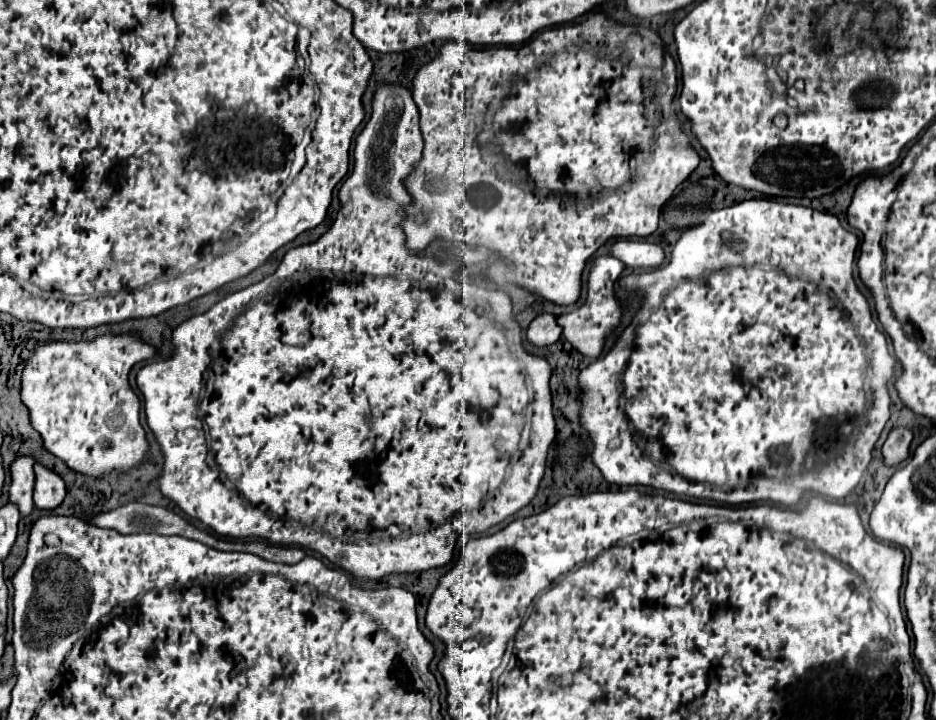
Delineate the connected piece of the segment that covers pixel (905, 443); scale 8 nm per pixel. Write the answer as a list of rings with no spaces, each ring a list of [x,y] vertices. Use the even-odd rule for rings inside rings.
[[[896,427],[890,431],[884,447],[882,447],[882,455],[884,455],[884,463],[888,467],[894,467],[898,463],[902,463],[908,453],[910,453],[910,443],[912,443],[914,435],[910,427]]]

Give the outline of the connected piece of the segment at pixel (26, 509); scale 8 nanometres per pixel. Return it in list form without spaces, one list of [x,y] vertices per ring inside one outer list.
[[[20,455],[14,459],[14,463],[10,465],[10,475],[12,475],[12,483],[10,483],[10,501],[18,505],[20,515],[28,515],[34,507],[32,503],[32,489],[34,489],[34,457],[28,455]]]

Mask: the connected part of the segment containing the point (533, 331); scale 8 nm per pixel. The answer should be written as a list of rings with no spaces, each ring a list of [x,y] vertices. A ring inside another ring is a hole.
[[[542,313],[530,323],[526,335],[528,335],[530,343],[534,343],[538,347],[544,347],[544,345],[552,345],[552,343],[556,343],[560,339],[562,327],[558,325],[556,315]]]

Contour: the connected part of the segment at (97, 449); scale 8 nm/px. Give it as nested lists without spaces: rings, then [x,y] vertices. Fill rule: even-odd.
[[[102,335],[88,343],[54,341],[38,347],[24,367],[22,401],[30,411],[32,427],[44,437],[46,449],[70,469],[90,477],[108,471],[124,473],[146,461],[148,443],[138,421],[140,399],[128,383],[128,373],[134,363],[150,359],[154,353],[136,335]],[[60,427],[68,427],[68,431],[62,435]]]

